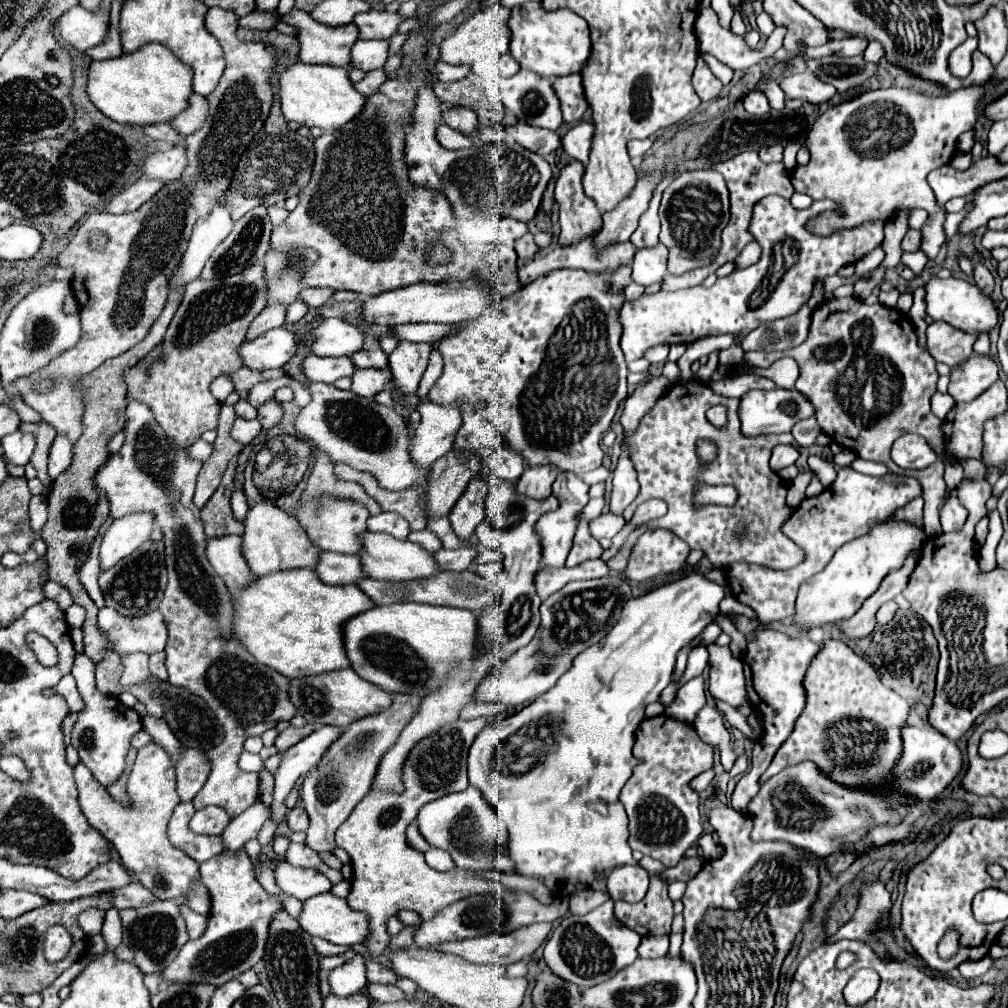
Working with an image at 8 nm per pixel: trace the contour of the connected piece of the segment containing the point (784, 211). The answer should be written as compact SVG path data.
M780 196L762 198L756 204L756 210L752 216L752 234L754 234L756 242L762 246L760 262L756 262L750 268L736 270L734 274L730 274L726 278L718 278L712 288L694 286L694 288L686 288L686 290L676 290L676 292L664 292L664 290L660 290L656 294L644 292L636 300L626 300L620 310L620 322L624 326L624 338L620 344L622 344L622 352L624 352L626 360L628 362L638 360L646 354L646 350L650 350L658 344L692 344L700 338L720 336L720 334L728 334L728 332L738 332L740 340L742 340L744 334L752 332L762 322L770 322L770 320L794 314L810 298L814 278L832 276L842 266L854 264L856 260L860 260L870 250L874 250L876 246L882 244L882 238L884 238L884 232L882 232L884 224L882 222L868 222L858 228L836 230L828 238L814 236L804 230L804 224L810 218L814 218L816 214L820 214L824 210L836 210L836 208L838 208L838 204L832 204L832 202L814 202L808 210L794 210L792 204Z

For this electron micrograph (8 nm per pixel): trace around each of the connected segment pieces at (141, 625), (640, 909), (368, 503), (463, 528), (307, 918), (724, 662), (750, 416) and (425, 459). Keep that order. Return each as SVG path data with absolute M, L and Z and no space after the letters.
M102 608L98 614L98 628L106 632L106 638L118 656L134 652L156 654L162 652L166 644L164 620L158 610L144 618L124 618L112 608Z
M644 856L638 862L650 874L650 888L642 902L628 904L628 902L614 902L614 916L626 924L628 928L636 930L640 936L648 934L670 934L672 926L672 900L668 896L668 884L660 878L664 872L662 862Z
M322 454L316 460L312 476L308 480L308 486L306 486L304 494L302 494L302 498L306 498L306 496L320 496L322 492L328 492L328 494L334 494L334 496L342 496L342 498L358 500L358 502L362 502L370 510L370 514L380 514L382 512L378 502L374 498L370 498L360 484L340 480L334 474L334 462L332 462L332 458L328 454Z
M474 476L464 494L460 496L460 500L454 504L454 508L450 510L450 524L454 528L454 532L458 534L458 538L472 538L476 526L482 522L484 518L484 502L486 502L486 494L488 494L488 482L486 478Z
M330 892L312 896L304 902L298 924L310 934L334 944L360 944L368 934L368 918L348 908L346 900Z
M709 644L706 650L710 654L710 694L730 706L748 704L742 662L732 656L728 646Z
M752 390L746 392L740 398L740 408L738 408L738 418L740 418L740 428L742 434L752 438L752 436L762 436L762 434L780 434L780 432L790 432L792 426L798 420L804 420L814 414L814 406L798 392L798 390Z
M422 402L416 410L422 420L414 430L410 458L418 468L428 470L438 458L452 450L452 440L460 428L462 416L456 406L440 408L434 402Z

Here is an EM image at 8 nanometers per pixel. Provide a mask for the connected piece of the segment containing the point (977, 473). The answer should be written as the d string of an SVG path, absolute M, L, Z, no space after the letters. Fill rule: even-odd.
M966 459L960 462L964 469L965 478L968 480L976 480L986 475L986 468L981 461L976 459Z

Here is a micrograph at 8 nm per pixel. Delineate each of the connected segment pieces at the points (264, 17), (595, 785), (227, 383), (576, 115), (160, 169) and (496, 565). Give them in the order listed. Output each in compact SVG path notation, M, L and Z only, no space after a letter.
M256 10L244 18L238 20L238 26L242 28L250 28L250 30L270 30L274 28L274 20L278 18L278 14L258 14Z
M690 572L688 576L670 582L666 586L660 586L656 590L652 590L650 594L644 594L640 598L630 598L624 608L622 608L622 616L616 622L616 626L594 646L590 646L588 650L580 652L572 664L572 668L556 682L554 688L550 688L548 692L544 692L542 696L538 696L532 704L528 704L526 708L522 708L520 712L516 712L514 716L498 722L498 724L488 724L486 728L480 730L480 734L476 736L474 744L470 746L470 754L468 754L468 780L474 788L478 788L484 798L496 808L496 812L500 814L504 828L508 832L508 856L514 862L514 872L520 876L528 876L534 880L544 882L546 878L546 886L554 896L572 896L578 890L584 890L588 886L592 886L592 882L598 878L598 874L602 874L604 870L612 870L618 868L622 864L634 864L632 858L632 850L628 846L628 818L624 814L624 808L618 800L620 790L624 788L624 784L630 780L634 766L636 766L636 758L632 754L632 746L634 746L634 730L636 726L642 722L644 718L644 710L648 704L656 702L662 694L662 690L670 684L672 680L672 672L674 672L674 662L676 662L676 654L688 644L692 642L710 622L712 618L718 614L718 604L722 598L726 596L724 586L708 582L700 572Z
M220 376L220 378L216 378L216 380L212 382L210 390L212 390L212 394L214 394L216 400L224 402L236 388L234 388L234 382L232 382L230 376Z
M568 74L560 76L552 82L552 88L560 100L560 110L564 116L564 122L578 122L582 120L582 114L588 108L588 102L584 98L582 78L580 74Z
M174 144L168 150L158 150L150 154L142 164L142 176L154 180L176 180L184 172L186 158L184 158L184 144Z
M488 562L488 564L480 564L476 568L476 572L486 580L494 580L500 570L502 570L502 562Z

